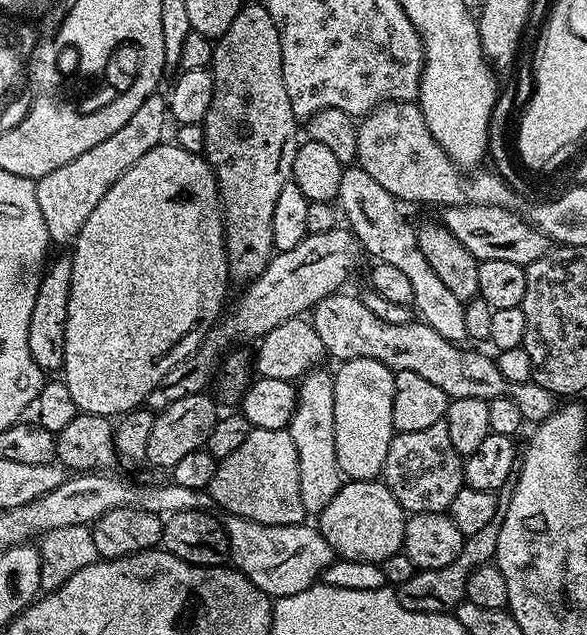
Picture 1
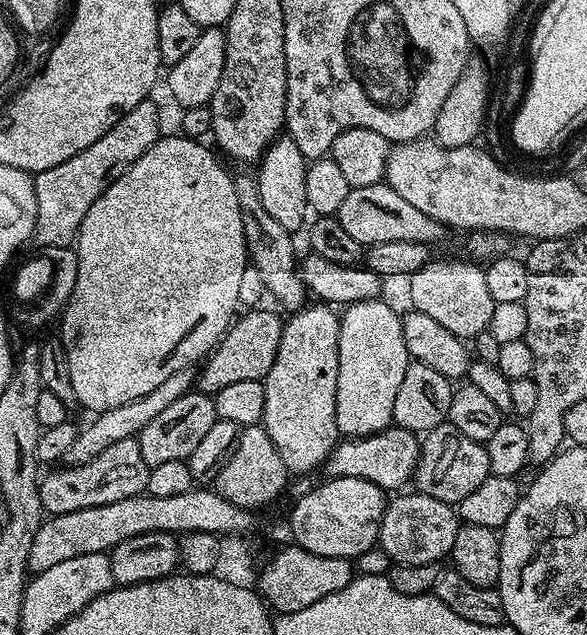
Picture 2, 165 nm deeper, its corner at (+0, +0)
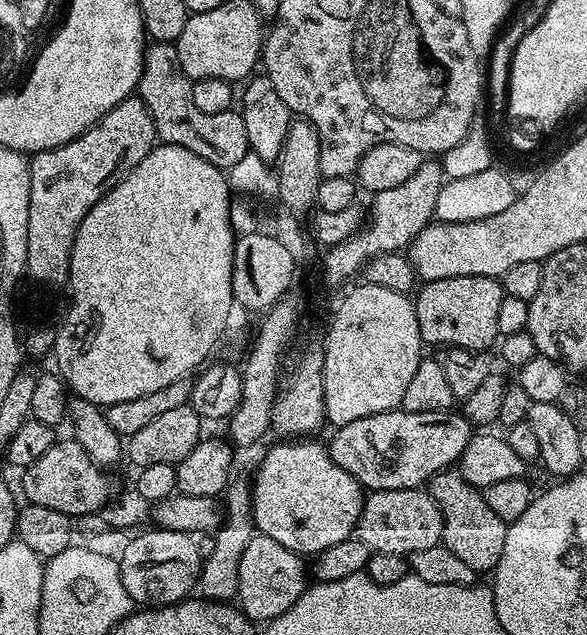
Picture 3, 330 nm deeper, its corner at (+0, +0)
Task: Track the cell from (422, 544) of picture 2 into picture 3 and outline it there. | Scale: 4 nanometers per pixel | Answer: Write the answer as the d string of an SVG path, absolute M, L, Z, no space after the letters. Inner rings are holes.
M423 487L369 491L356 523L355 535L368 547L369 553L398 554L411 558L418 550L430 550L444 539L442 510L431 491Z

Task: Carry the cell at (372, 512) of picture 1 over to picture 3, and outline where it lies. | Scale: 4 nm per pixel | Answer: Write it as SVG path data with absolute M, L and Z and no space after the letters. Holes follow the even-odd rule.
M304 438L299 442L276 442L280 444L274 445L261 458L260 465L256 468L256 481L252 480L250 484L255 531L261 536L274 538L274 542L301 554L319 554L330 546L338 546L338 542L353 539L366 495L360 483L346 474L342 466L332 461L327 447L323 443L315 444L314 440Z

